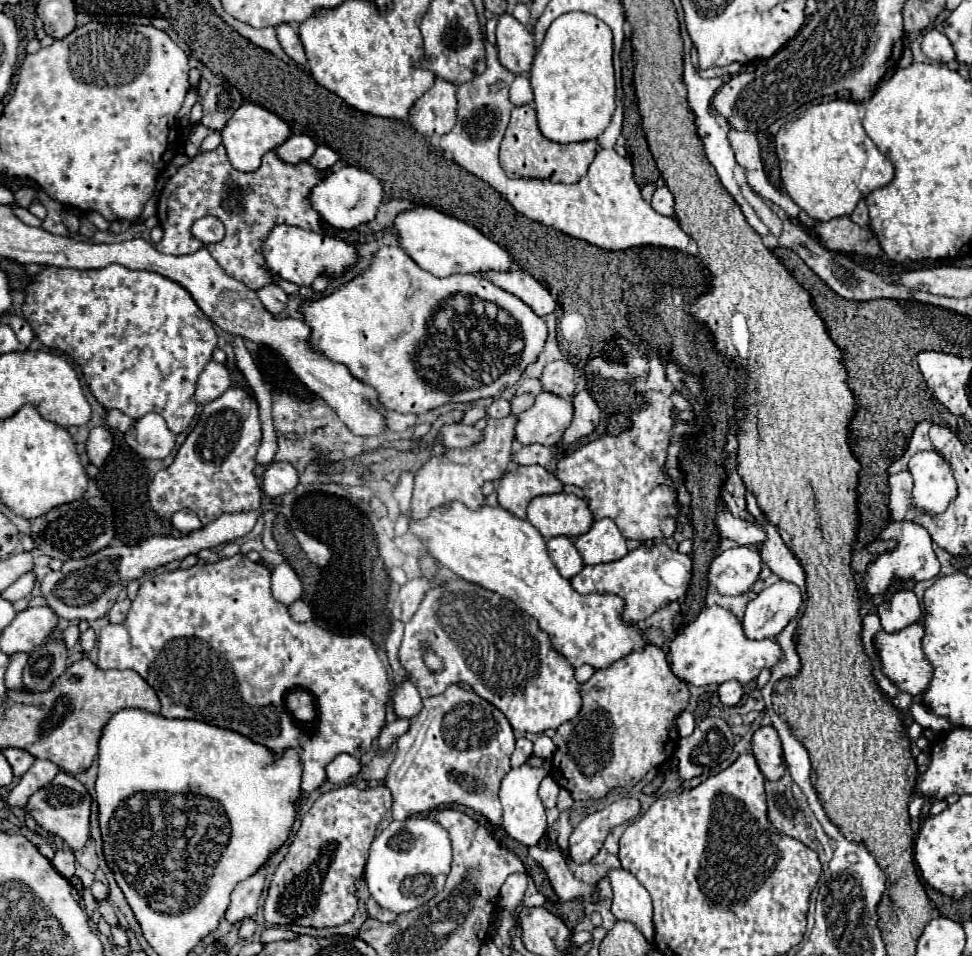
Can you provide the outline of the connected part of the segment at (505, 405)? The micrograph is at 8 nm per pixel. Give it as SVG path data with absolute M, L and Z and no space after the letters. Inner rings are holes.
M497 399L497 401L493 401L493 405L487 409L487 417L503 419L503 417L507 417L509 411L511 411L509 401L505 401L505 399Z

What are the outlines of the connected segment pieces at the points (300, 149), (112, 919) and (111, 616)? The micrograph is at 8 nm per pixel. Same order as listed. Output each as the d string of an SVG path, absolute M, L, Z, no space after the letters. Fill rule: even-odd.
M291 135L281 147L277 147L277 153L283 161L295 165L299 161L309 161L317 149L317 143L307 135Z
M103 899L103 901L97 901L97 905L99 905L99 913L101 913L101 917L109 923L109 925L117 925L117 915L115 915L115 911L113 911L113 907Z
M125 599L125 601L117 601L117 603L111 607L111 611L107 613L107 619L109 619L111 623L121 623L121 621L125 619L127 611L129 611L129 605L131 605L129 599Z

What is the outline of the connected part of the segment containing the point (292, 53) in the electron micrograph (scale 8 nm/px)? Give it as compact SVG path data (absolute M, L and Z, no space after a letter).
M279 25L277 27L277 37L279 37L279 43L283 45L283 51L297 63L305 63L305 51L303 51L303 45L301 45L301 39L297 35L297 31L293 29L293 25Z

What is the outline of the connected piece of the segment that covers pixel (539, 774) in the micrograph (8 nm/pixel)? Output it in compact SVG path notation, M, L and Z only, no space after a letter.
M521 765L519 769L511 769L505 779L501 781L501 789L499 789L499 801L503 805L503 829L507 831L507 835L511 835L515 841L525 843L527 847L537 845L537 841L543 837L547 821L545 821L545 807L541 805L539 797L537 797L537 787L539 781L549 774L548 768L535 768L529 765Z

